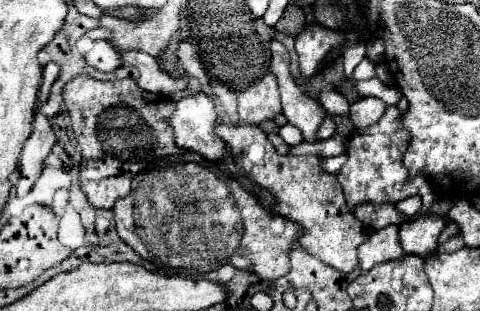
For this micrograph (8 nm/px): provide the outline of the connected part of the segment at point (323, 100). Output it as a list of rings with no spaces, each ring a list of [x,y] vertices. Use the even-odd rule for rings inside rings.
[[[323,89],[321,95],[319,95],[319,103],[325,107],[327,113],[341,113],[341,115],[349,113],[347,99],[333,89]]]

